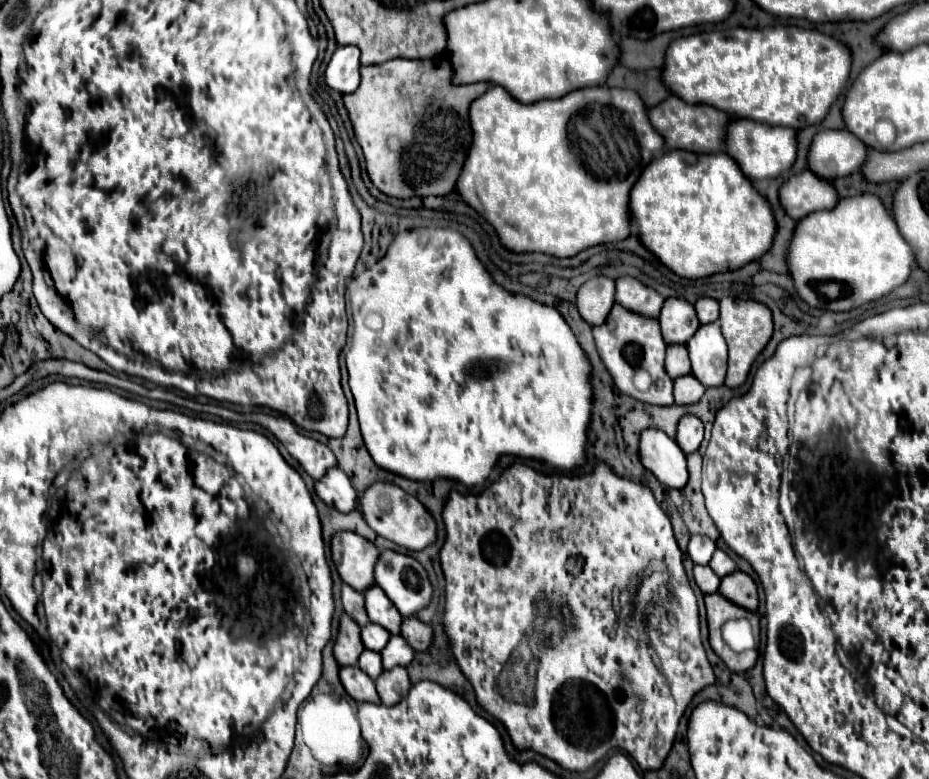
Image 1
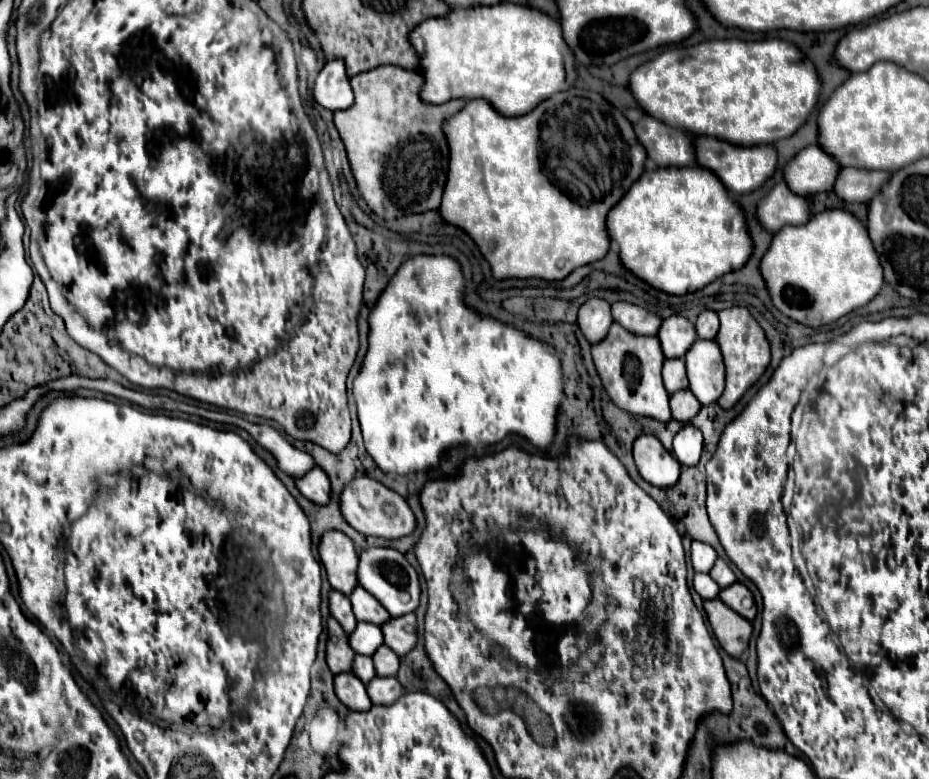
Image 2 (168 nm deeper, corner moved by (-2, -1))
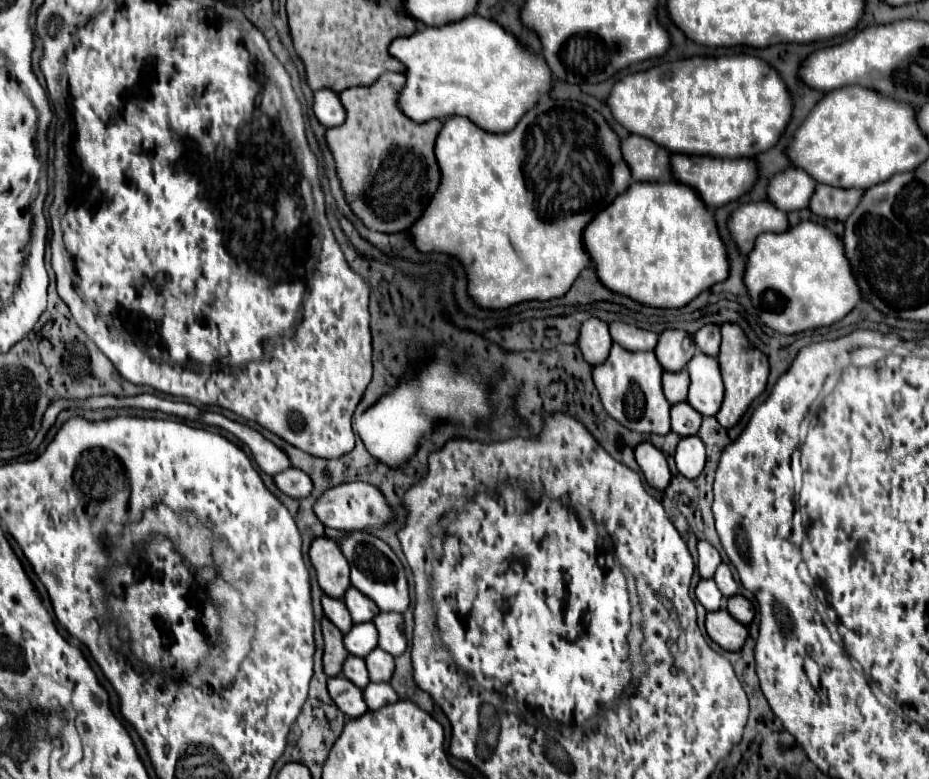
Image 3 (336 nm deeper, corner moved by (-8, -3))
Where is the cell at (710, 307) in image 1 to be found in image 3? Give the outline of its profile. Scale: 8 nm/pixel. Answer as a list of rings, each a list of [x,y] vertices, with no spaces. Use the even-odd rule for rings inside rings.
[[[709,323],[709,325],[701,327],[701,329],[693,335],[693,339],[695,339],[697,347],[699,347],[703,353],[717,357],[719,345],[721,345],[721,331],[719,331],[719,325]]]

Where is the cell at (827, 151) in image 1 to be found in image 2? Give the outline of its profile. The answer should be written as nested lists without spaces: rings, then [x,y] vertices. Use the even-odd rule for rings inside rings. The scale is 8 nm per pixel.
[[[811,145],[799,151],[785,167],[783,181],[785,185],[801,197],[809,197],[821,191],[831,191],[831,183],[835,183],[835,175],[839,173],[839,165],[821,147]]]

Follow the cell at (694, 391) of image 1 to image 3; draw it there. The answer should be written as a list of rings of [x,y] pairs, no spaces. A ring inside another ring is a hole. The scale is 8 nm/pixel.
[[[677,403],[671,407],[671,429],[681,437],[697,435],[701,419],[703,417],[689,403]]]

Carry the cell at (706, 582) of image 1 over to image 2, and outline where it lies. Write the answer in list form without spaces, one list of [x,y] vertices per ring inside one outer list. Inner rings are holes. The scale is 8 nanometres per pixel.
[[[695,573],[693,589],[701,595],[701,599],[715,599],[719,595],[719,585],[707,573]]]

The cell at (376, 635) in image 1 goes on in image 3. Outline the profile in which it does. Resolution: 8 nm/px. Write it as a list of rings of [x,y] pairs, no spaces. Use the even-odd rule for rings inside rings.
[[[359,623],[345,635],[345,647],[355,657],[367,657],[377,647],[377,629],[373,623]]]

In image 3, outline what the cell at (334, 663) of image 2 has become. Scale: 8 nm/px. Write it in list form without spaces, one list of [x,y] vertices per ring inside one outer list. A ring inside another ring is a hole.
[[[323,617],[321,627],[323,627],[323,637],[325,637],[323,667],[329,677],[337,677],[341,675],[341,669],[343,669],[345,657],[349,657],[349,651],[343,645],[343,633],[327,617]]]

